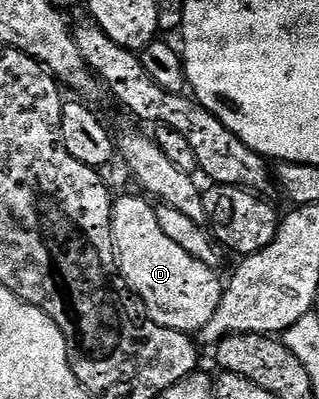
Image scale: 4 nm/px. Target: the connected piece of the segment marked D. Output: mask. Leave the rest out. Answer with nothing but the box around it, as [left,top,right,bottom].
[111,197,224,334]

